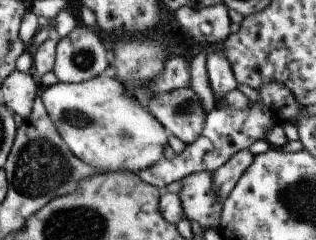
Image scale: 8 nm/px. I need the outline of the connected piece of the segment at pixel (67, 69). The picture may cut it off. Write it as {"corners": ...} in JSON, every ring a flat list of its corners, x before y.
{"corners":[[78,19,74,28,56,45,53,74,58,82,82,83,100,76,110,65,104,36]]}

